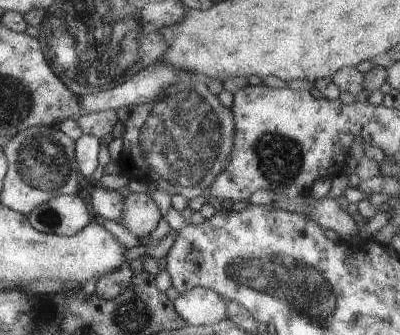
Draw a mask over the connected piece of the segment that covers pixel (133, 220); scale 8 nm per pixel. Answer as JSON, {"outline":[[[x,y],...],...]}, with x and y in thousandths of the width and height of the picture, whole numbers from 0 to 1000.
{"outline":[[[310,576],[313,612],[303,660],[293,660],[323,684],[343,707],[363,707],[393,678],[405,642],[400,624],[368,576]]]}

